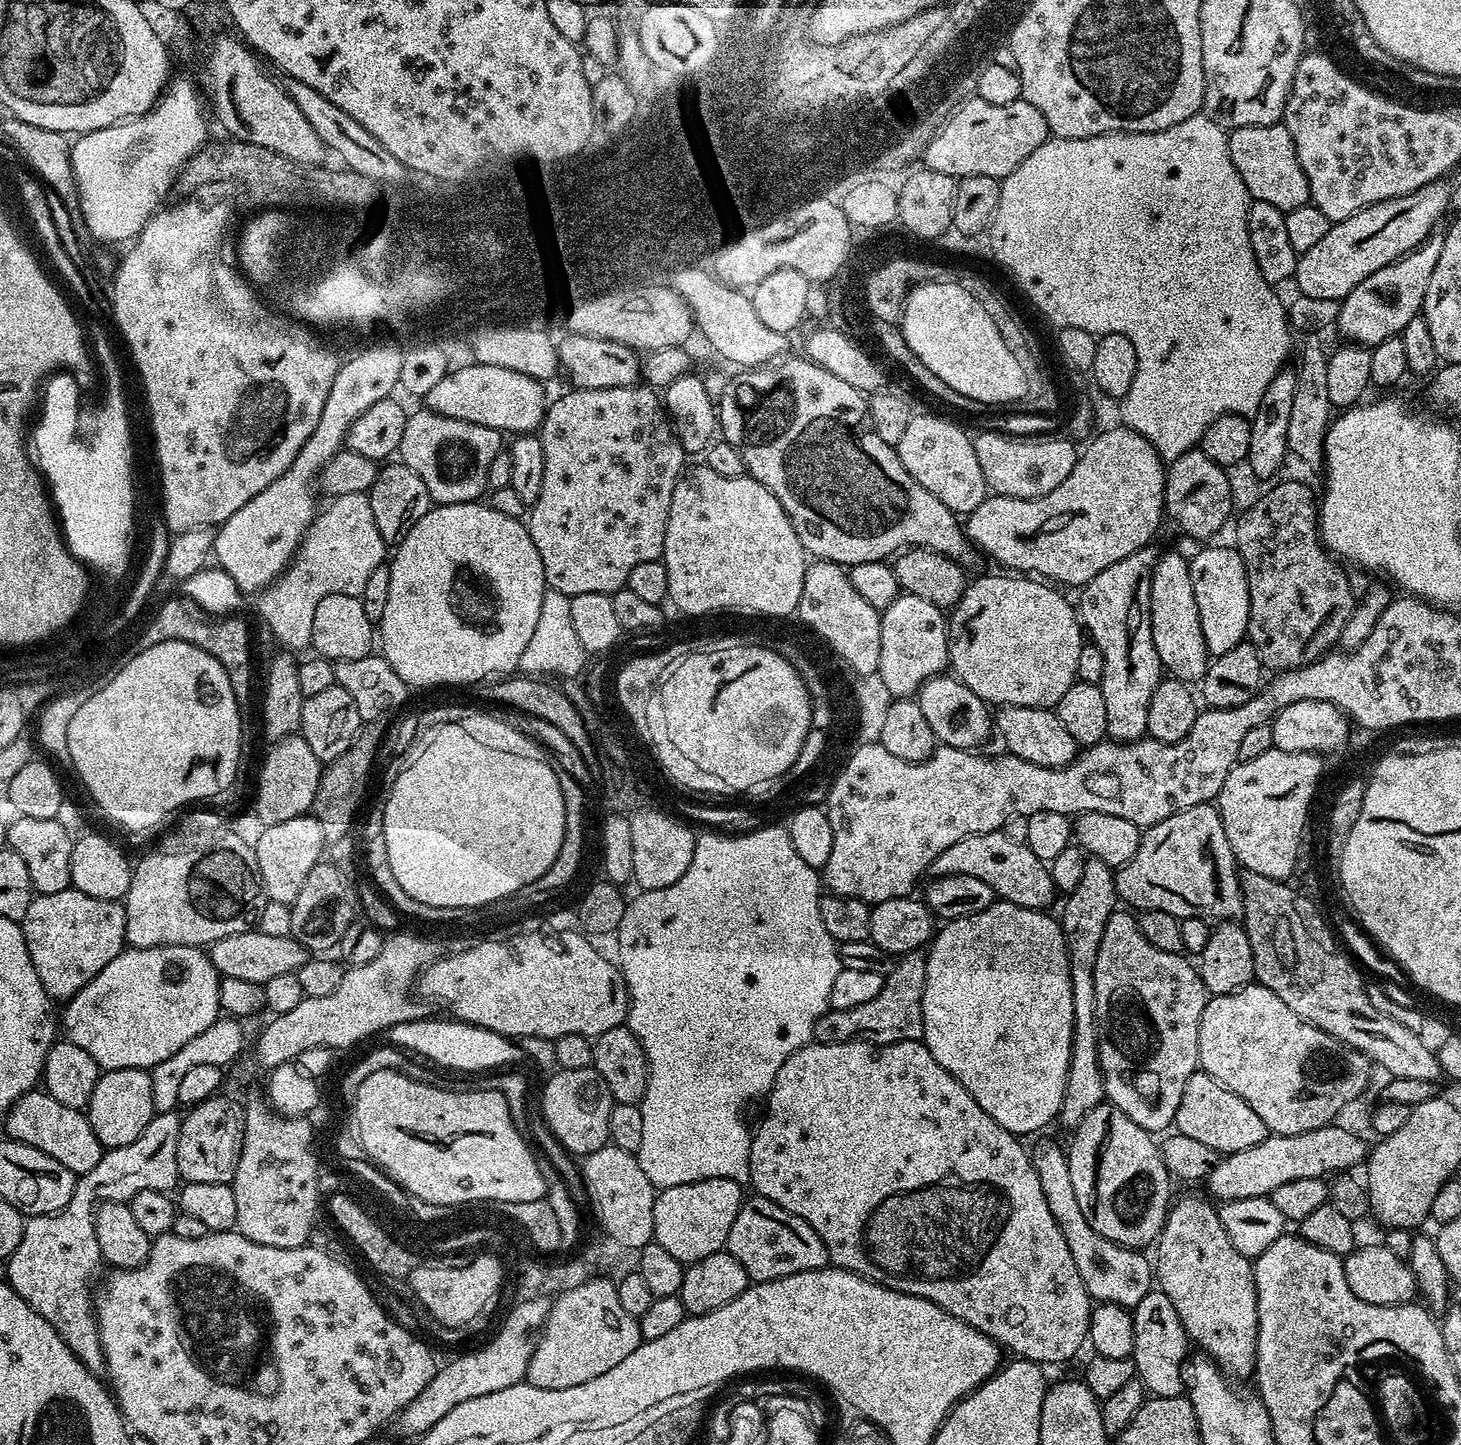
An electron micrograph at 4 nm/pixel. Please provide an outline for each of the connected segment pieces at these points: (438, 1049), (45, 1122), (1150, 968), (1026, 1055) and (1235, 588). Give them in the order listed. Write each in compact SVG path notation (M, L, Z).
M425 1018L422 1020L411 1020L410 1022L402 1022L395 1024L393 1028L389 1028L386 1033L386 1039L392 1044L397 1044L400 1048L408 1048L416 1051L416 1054L427 1061L431 1060L446 1068L452 1068L451 1071L457 1072L489 1072L499 1068L506 1068L515 1064L514 1062L525 1061L526 1055L521 1049L519 1043L511 1037L502 1036L496 1031L486 1030L484 1027L475 1027L473 1024L467 1024L464 1021L457 1021L452 1018L444 1018L448 1020L431 1020Z
M33 1090L18 1098L3 1120L4 1128L8 1131L5 1133L11 1139L26 1146L34 1146L42 1150L42 1154L50 1154L50 1158L62 1162L62 1166L76 1173L77 1177L94 1170L94 1166L98 1166L106 1151L98 1142L94 1130L90 1130L88 1117L81 1109L62 1106L62 1102L50 1098L50 1094L43 1090Z
M1117 910L1113 912L1110 922L1106 922L1102 946L1098 946L1098 962L1094 962L1098 1056L1107 1103L1122 1110L1126 1118L1138 1122L1142 1130L1153 1134L1173 1127L1178 1102L1182 1102L1182 1090L1186 1090L1186 1082L1200 1068L1198 1026L1210 993L1204 988L1197 965L1184 958L1179 952L1158 950L1158 946L1146 942L1139 919L1131 911Z
M997 899L995 903L986 906L984 910L972 913L966 917L949 919L944 929L937 931L930 941L926 955L926 986L922 994L922 1018L924 1019L923 1044L934 1054L934 1062L942 1066L1002 1126L1007 1132L1013 1132L1016 1137L1024 1138L1027 1132L1036 1132L1055 1121L1060 1114L1064 1101L1066 1078L1070 1070L1070 1046L1074 1034L1074 994L1070 990L1070 970L1068 969L1068 951L1064 945L1064 931L1060 929L1059 919L1055 915L1047 916L1047 911L1038 908L1023 908L1008 900Z
M1204 546L1201 552L1191 553L1188 565L1190 566L1190 582L1194 586L1194 598L1198 602L1198 618L1202 621L1202 638L1206 638L1206 646L1208 647L1209 657L1215 658L1222 654L1226 654L1228 650L1234 649L1239 643L1246 640L1248 634L1248 619L1250 618L1250 586L1248 585L1248 579L1246 578L1246 566L1242 562L1239 552L1235 547L1228 546L1228 548L1206 548L1210 546Z

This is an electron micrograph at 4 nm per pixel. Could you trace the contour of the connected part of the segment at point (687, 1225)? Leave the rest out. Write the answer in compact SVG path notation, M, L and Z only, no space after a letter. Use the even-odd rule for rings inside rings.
M710 1178L686 1186L663 1189L654 1202L654 1240L687 1266L715 1252L725 1251L730 1226L746 1199L745 1189L730 1178Z

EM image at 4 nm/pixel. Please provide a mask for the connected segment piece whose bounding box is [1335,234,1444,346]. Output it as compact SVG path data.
M1443 235L1428 236L1401 260L1390 262L1390 266L1382 266L1382 270L1374 270L1366 282L1358 282L1358 286L1354 286L1354 290L1350 290L1350 294L1339 301L1340 312L1335 327L1340 328L1343 339L1365 346L1386 342L1386 338L1400 335L1410 318L1421 315L1426 286L1430 286L1434 266L1438 266L1438 254L1442 254L1443 241Z

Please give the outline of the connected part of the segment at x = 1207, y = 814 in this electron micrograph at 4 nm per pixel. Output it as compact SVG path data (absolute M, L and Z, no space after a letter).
M1212 802L1199 804L1198 806L1190 806L1190 810L1182 810L1178 814L1170 814L1170 818L1162 818L1162 822L1143 829L1140 833L1140 841L1138 842L1138 854L1134 854L1134 858L1130 858L1130 862L1126 862L1122 867L1115 869L1115 873L1116 895L1123 903L1125 900L1125 902L1129 904L1125 905L1132 910L1143 910L1145 912L1162 910L1166 914L1177 918L1196 917L1209 922L1232 922L1244 911L1244 895L1240 889L1241 869L1236 863L1234 850L1230 850L1230 842L1226 838L1226 830L1222 826L1219 807Z

